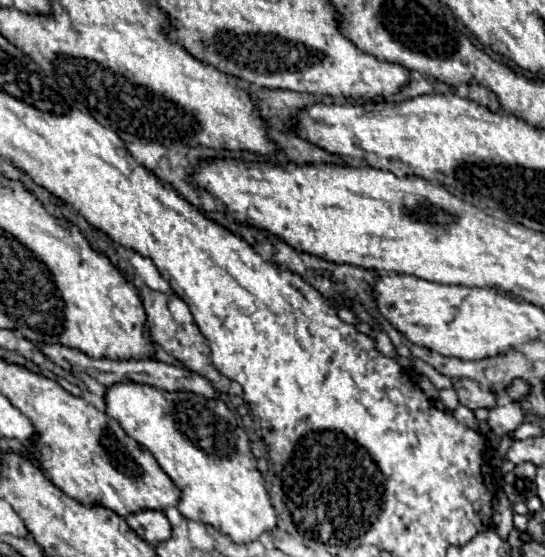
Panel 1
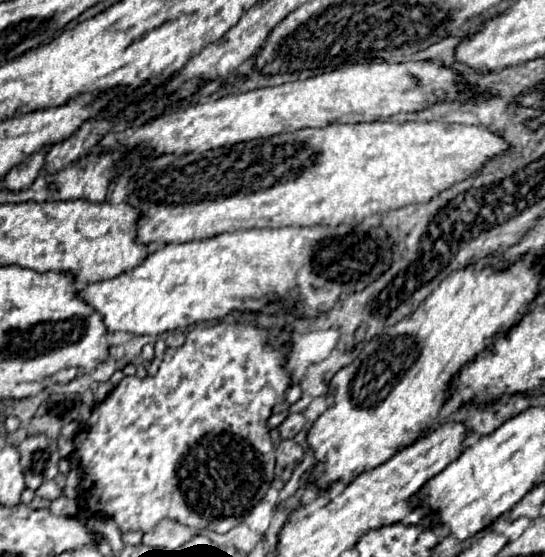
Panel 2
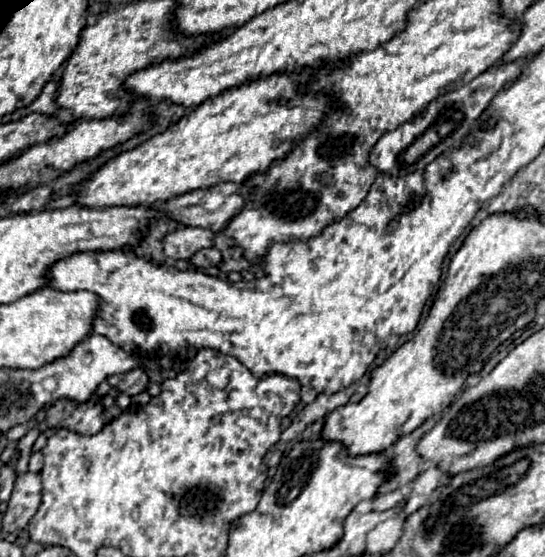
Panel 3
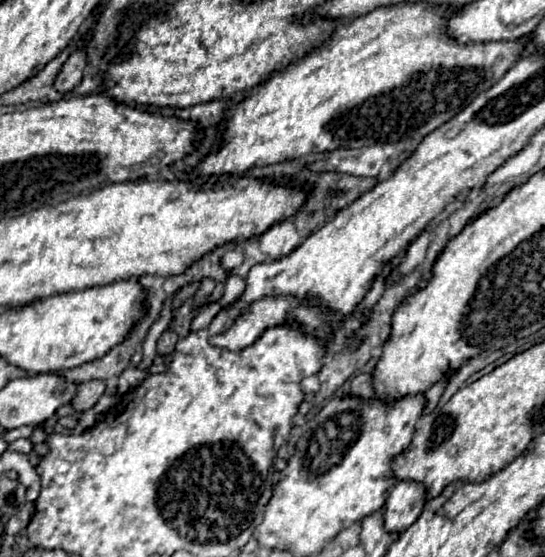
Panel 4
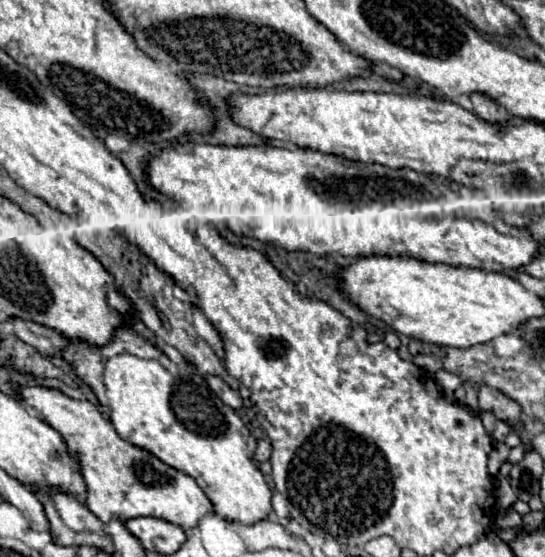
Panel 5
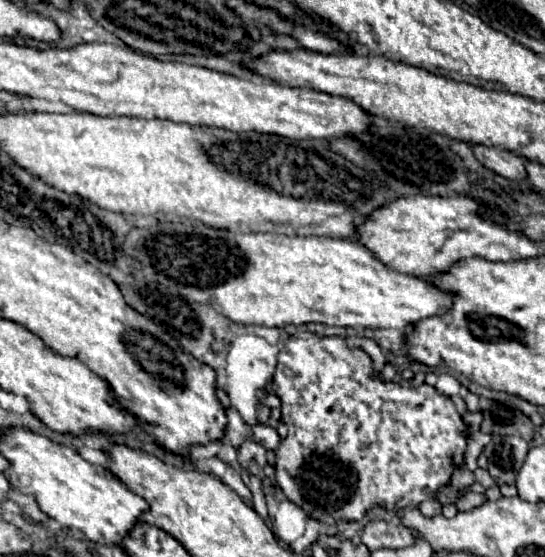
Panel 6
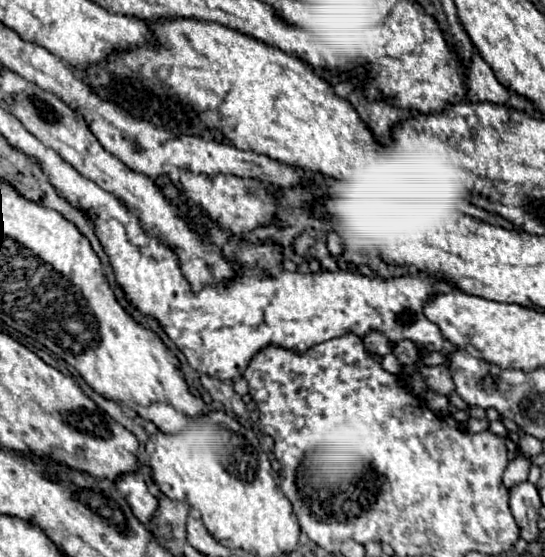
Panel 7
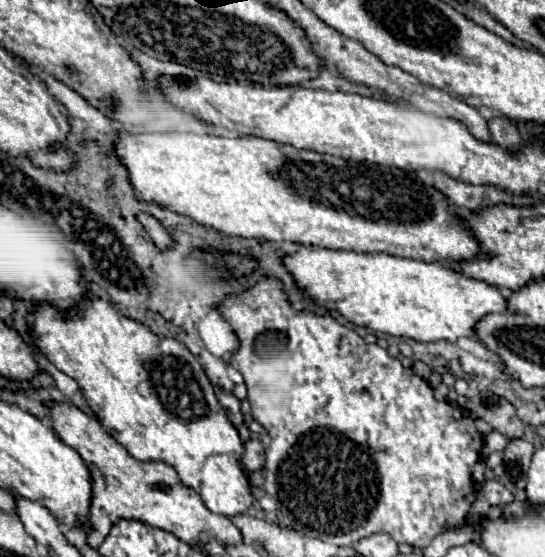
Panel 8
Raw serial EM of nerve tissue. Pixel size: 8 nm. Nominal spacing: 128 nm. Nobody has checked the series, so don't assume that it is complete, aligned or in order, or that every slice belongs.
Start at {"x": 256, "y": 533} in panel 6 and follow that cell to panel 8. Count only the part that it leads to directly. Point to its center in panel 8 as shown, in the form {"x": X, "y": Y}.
{"x": 123, "y": 489}

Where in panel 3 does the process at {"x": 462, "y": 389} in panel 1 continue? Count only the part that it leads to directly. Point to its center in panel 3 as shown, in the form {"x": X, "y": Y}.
{"x": 130, "y": 385}

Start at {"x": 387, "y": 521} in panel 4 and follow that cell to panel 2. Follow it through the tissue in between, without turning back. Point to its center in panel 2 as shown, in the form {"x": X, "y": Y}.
{"x": 395, "y": 548}

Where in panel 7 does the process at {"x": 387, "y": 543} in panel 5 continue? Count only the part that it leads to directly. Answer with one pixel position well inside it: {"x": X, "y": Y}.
{"x": 354, "y": 551}

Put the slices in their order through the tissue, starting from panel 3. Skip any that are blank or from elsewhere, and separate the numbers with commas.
3, 7, 4, 1, 5, 8, 2, 6

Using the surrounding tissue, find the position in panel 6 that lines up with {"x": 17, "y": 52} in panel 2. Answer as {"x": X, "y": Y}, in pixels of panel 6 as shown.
{"x": 528, "y": 40}

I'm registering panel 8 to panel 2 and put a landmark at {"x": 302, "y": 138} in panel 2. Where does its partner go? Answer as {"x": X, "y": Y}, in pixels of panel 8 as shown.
{"x": 246, "y": 142}

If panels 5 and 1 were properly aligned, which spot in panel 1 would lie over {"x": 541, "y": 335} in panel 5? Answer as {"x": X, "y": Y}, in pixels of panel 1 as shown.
{"x": 531, "y": 340}

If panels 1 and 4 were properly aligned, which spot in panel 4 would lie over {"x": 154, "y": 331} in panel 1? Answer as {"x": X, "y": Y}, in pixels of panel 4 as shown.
{"x": 393, "y": 326}

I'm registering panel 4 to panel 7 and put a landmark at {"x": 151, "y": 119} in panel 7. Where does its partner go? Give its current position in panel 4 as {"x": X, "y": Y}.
{"x": 392, "y": 124}

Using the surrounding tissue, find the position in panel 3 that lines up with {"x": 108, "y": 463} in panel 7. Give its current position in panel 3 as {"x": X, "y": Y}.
{"x": 442, "y": 467}

